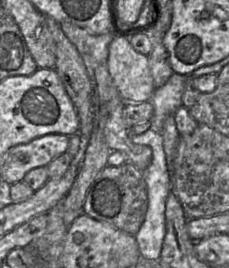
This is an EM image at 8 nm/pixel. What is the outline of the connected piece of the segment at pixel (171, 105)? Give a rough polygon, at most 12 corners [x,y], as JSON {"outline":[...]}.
{"outline":[[173,73],[150,100],[153,131],[182,106],[187,76]]}

